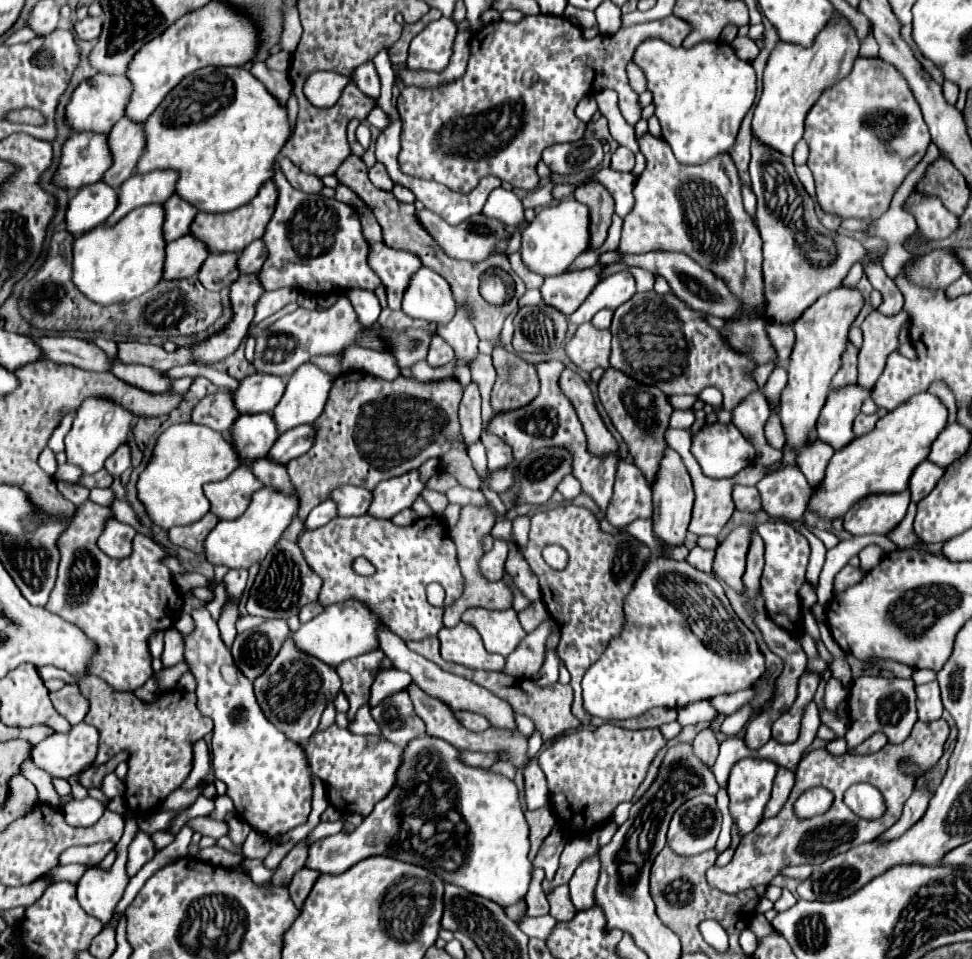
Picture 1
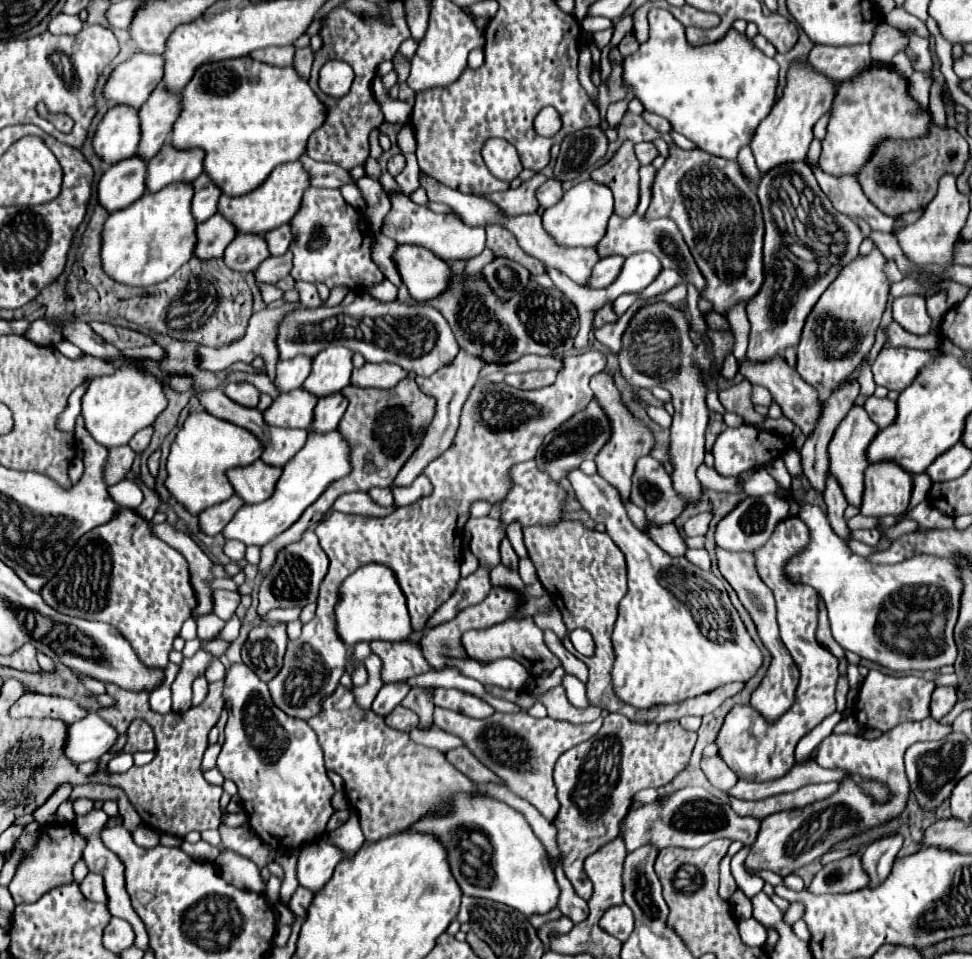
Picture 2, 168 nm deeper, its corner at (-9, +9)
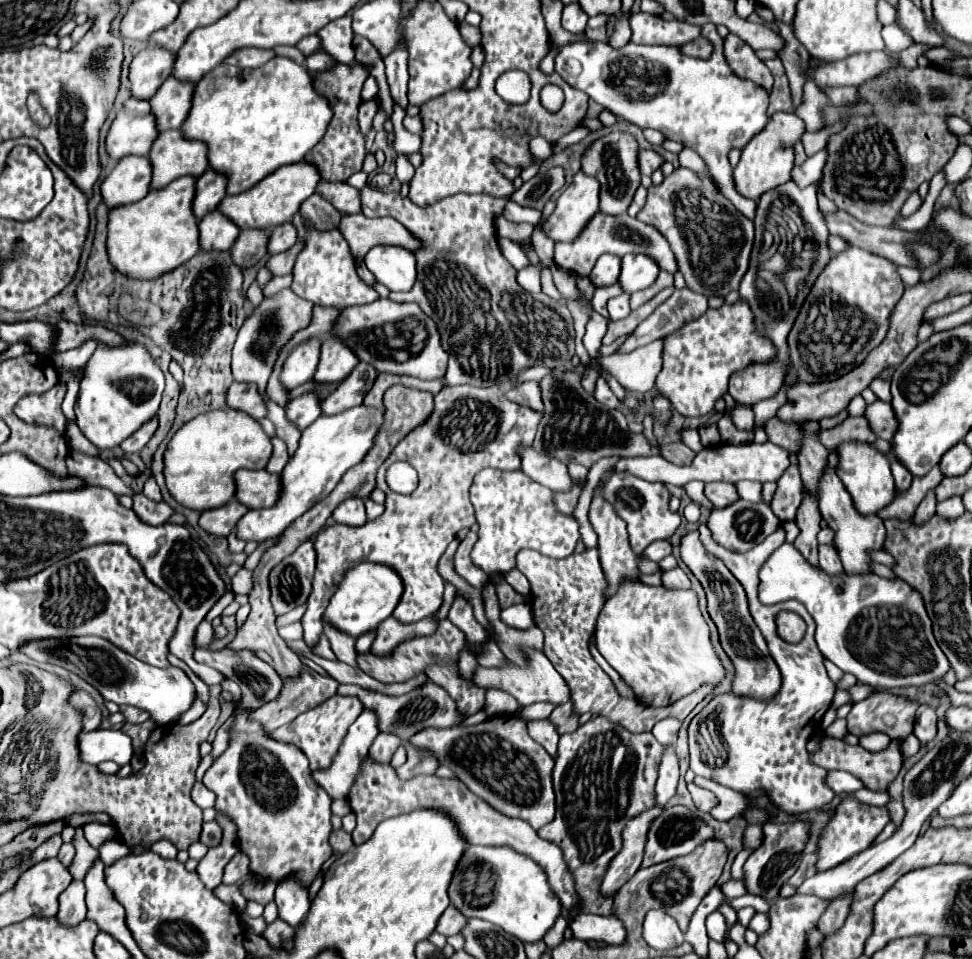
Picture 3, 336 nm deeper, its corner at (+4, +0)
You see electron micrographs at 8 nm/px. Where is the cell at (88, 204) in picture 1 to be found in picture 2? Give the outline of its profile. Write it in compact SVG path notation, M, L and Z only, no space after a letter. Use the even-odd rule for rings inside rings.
M139 155L111 165L99 181L99 203L107 211L129 207L145 193L147 161Z

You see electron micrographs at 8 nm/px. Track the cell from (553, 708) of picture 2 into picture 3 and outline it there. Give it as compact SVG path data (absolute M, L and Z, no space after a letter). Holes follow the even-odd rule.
M544 718L544 720L532 720L530 722L530 736L540 742L548 754L552 758L556 758L556 746L558 746L558 726L554 722L550 722L550 718Z

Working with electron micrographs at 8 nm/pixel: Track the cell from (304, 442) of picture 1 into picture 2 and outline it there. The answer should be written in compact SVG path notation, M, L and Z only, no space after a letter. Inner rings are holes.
M339 391L333 395L325 395L325 399L319 399L319 403L315 407L315 419L313 419L311 429L317 433L333 431L339 425L347 405L349 405L349 401L345 401L343 393L339 393Z

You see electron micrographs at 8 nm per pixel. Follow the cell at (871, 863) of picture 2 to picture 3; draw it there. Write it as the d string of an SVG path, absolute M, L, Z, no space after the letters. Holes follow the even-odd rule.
M852 892L842 894L840 898L836 898L836 900L826 908L826 912L820 916L820 920L818 920L818 930L820 930L824 936L828 936L828 934L836 932L838 928L842 928L842 924L844 924L846 918L848 918L848 912L850 912L852 898L854 898Z

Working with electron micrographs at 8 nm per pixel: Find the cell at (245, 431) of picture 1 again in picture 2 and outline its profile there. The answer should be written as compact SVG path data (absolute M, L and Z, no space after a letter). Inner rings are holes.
M295 389L281 393L273 405L263 413L265 421L275 427L299 427L309 429L313 421L313 407L317 405L317 395L309 395L305 389Z

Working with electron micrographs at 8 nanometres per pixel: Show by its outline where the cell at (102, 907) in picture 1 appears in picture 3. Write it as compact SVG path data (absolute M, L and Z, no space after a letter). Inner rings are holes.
M72 880L72 884L60 894L60 910L58 918L62 924L78 924L78 920L86 918L86 902L84 902L84 882Z

